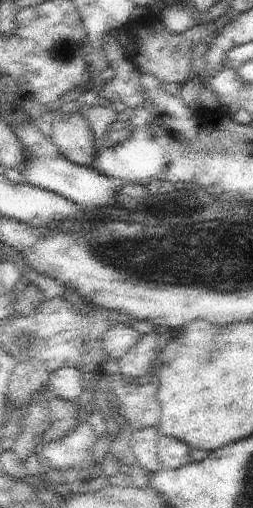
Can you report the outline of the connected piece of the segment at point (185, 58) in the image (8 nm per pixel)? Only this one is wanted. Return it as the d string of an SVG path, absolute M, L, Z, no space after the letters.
M144 16L129 22L124 29L129 39L128 47L124 50L125 56L140 73L154 75L163 83L188 83L196 77L196 69L191 64L192 50L198 43L204 43L210 49L221 32L222 23L224 20L210 21L182 33L172 33L161 20L150 21Z

